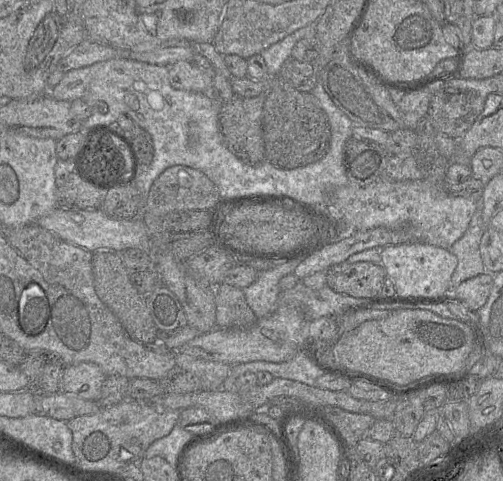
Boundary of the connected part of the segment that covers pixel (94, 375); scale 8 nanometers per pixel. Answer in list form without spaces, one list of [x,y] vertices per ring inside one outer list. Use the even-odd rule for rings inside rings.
[[[91,362],[66,366],[62,377],[62,391],[84,400],[97,401],[106,375]]]

